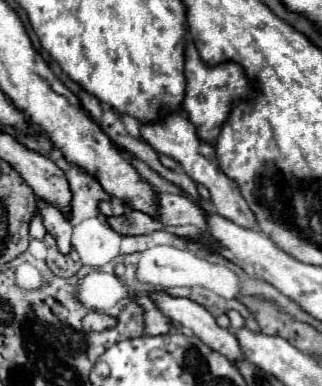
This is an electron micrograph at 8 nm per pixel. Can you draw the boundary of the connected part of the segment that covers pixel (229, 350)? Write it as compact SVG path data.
M163 292L151 294L151 298L155 300L157 308L163 310L171 318L173 326L183 326L185 330L191 330L209 348L213 348L215 352L225 356L229 362L243 360L243 350L241 350L237 336L231 334L227 328L217 326L215 318L203 306L199 306L197 302L193 302L189 298L173 298Z

